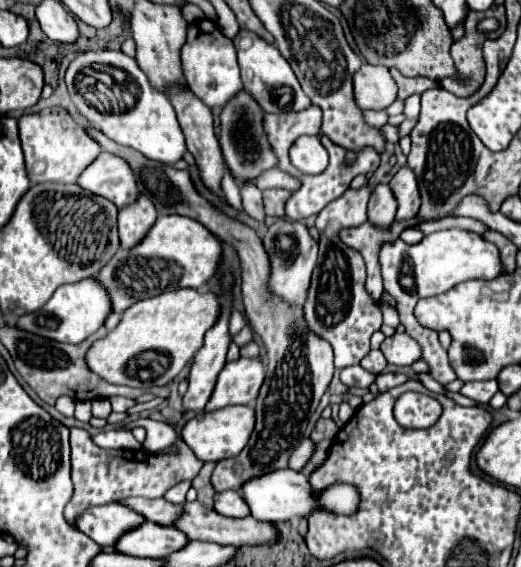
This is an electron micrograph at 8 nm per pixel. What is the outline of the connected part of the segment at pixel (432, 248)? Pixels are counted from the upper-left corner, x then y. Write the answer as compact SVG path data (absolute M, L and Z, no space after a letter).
M444 229L426 235L420 243L408 245L402 239L396 239L394 243L386 243L380 249L380 265L382 265L382 277L384 277L384 289L394 295L398 301L398 313L400 323L404 323L406 333L414 337L422 345L422 359L430 365L430 375L446 385L456 379L454 369L448 363L446 351L438 343L438 333L422 327L414 317L414 307L418 299L440 295L452 289L454 285L468 281L468 279L496 279L502 275L502 261L498 259L498 247L490 241L484 241L484 237L464 231L464 229Z

